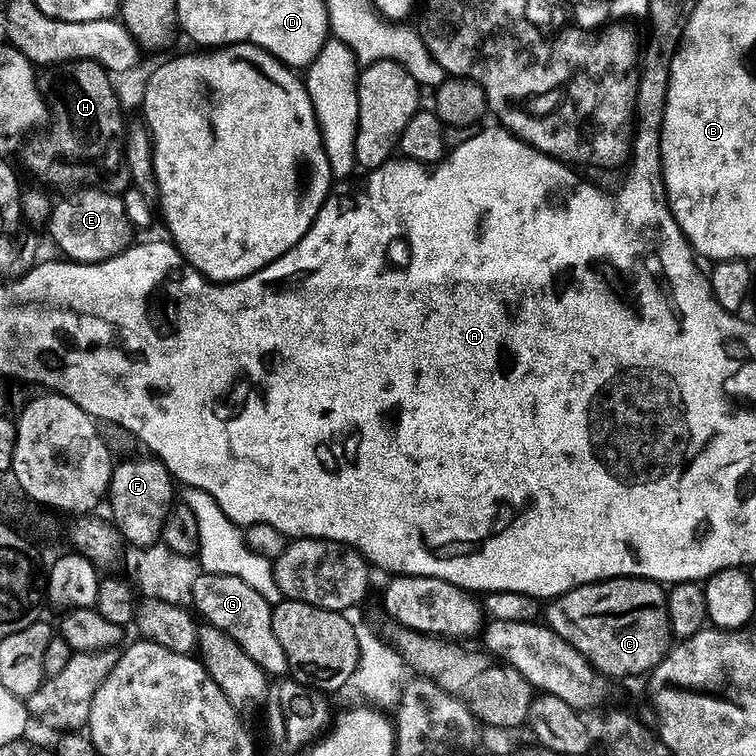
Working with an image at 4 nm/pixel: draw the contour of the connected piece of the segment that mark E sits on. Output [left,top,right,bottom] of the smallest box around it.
[46,186,134,264]

